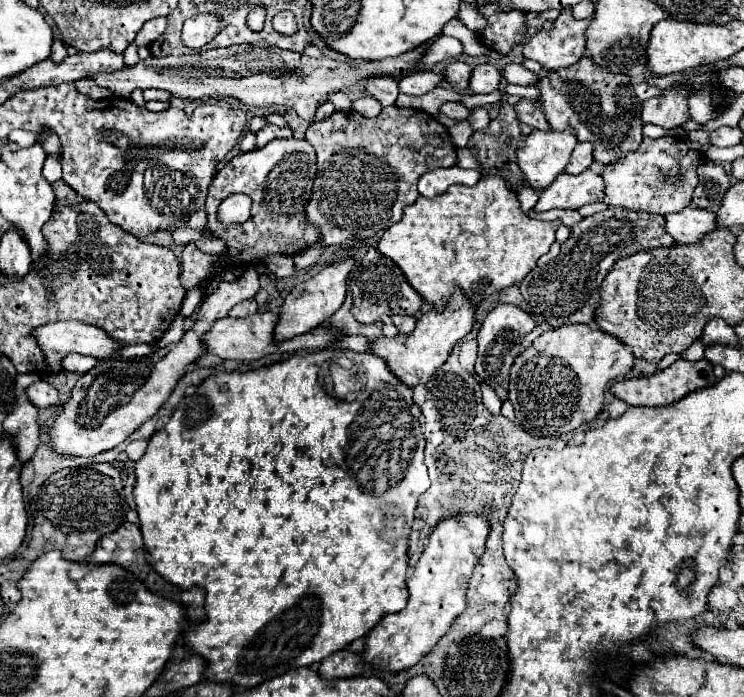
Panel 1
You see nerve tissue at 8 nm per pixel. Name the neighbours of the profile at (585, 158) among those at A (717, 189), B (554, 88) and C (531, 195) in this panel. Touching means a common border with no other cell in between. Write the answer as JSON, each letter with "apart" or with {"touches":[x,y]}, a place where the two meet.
{"A":"apart","B":{"touches":[592,147]},"C":"apart"}

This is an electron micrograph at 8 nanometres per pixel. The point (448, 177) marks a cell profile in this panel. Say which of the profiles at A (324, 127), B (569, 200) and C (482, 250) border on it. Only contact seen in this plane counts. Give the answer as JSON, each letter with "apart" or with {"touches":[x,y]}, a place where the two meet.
{"A":{"touches":[429,171]},"B":"apart","C":{"touches":[449,187]}}

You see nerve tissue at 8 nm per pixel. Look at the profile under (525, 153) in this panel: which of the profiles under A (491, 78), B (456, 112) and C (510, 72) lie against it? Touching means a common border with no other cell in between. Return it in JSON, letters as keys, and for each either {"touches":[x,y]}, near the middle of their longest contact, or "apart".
{"A":"apart","B":"apart","C":"apart"}

